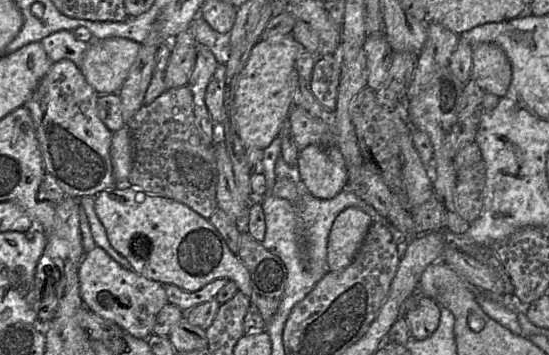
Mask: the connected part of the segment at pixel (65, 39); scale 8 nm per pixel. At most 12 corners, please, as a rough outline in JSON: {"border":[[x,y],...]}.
{"border":[[60,30],[41,44],[52,63],[71,60],[80,69],[90,42]]}

